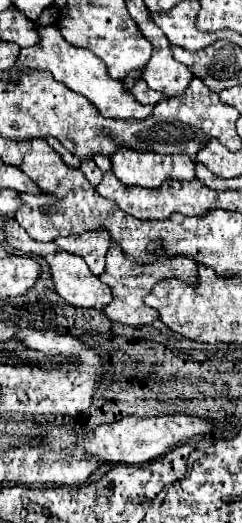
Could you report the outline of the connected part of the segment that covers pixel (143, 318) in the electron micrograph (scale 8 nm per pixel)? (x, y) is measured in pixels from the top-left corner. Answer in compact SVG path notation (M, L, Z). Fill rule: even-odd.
M112 244L106 254L106 270L100 274L100 280L110 286L112 296L114 296L114 300L108 304L108 308L104 308L106 316L110 320L116 320L116 322L128 324L128 326L152 324L158 318L158 312L144 304L144 296L148 296L148 292L154 288L156 282L170 278L170 276L178 276L188 282L194 282L196 280L196 262L188 260L188 256L168 256L168 260L156 260L152 264L136 264L134 260L128 260L128 256L124 256L124 252L120 252L118 244Z

